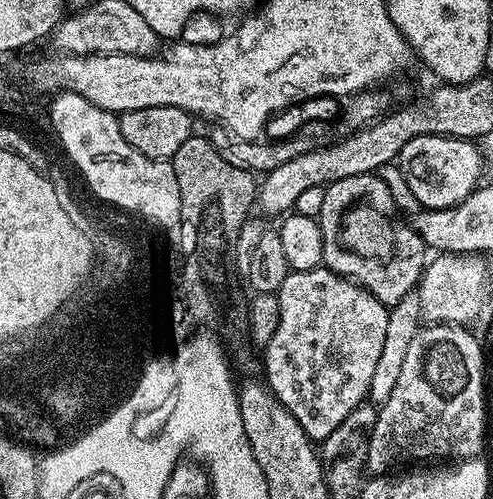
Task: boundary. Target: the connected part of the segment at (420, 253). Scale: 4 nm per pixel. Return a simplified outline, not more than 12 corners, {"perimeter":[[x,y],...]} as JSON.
{"perimeter":[[377,172],[325,186],[322,265],[388,307],[428,250]]}

